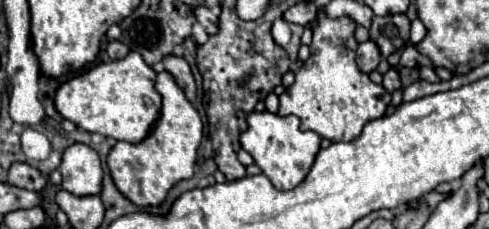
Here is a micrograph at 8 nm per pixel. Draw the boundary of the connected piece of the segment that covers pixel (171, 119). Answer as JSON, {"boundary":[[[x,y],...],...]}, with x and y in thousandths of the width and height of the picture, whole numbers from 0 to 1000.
{"boundary":[[[339,310],[323,319],[319,389],[331,415],[331,493],[311,581],[294,616],[274,633],[241,616],[221,677],[221,729],[233,808],[262,878],[270,878],[282,904],[327,904],[364,790],[389,782],[397,764],[405,642],[413,616],[409,502],[397,476],[397,459],[384,450],[376,397],[360,380],[352,328],[344,328]]]}

